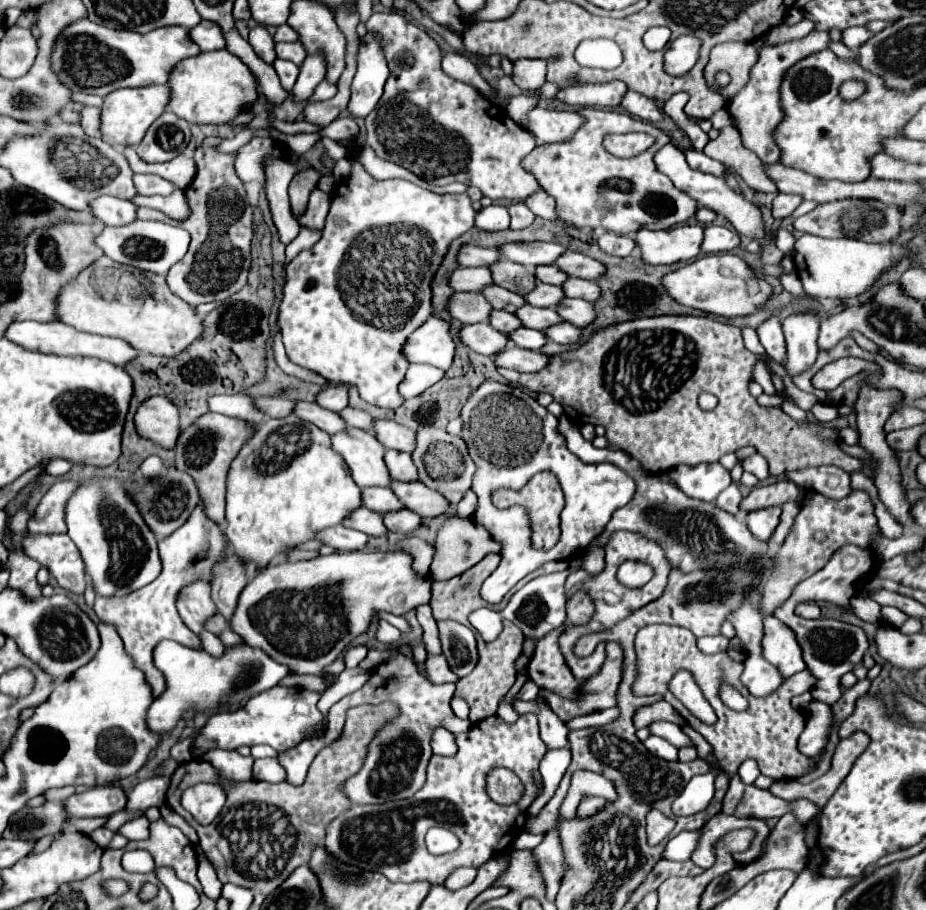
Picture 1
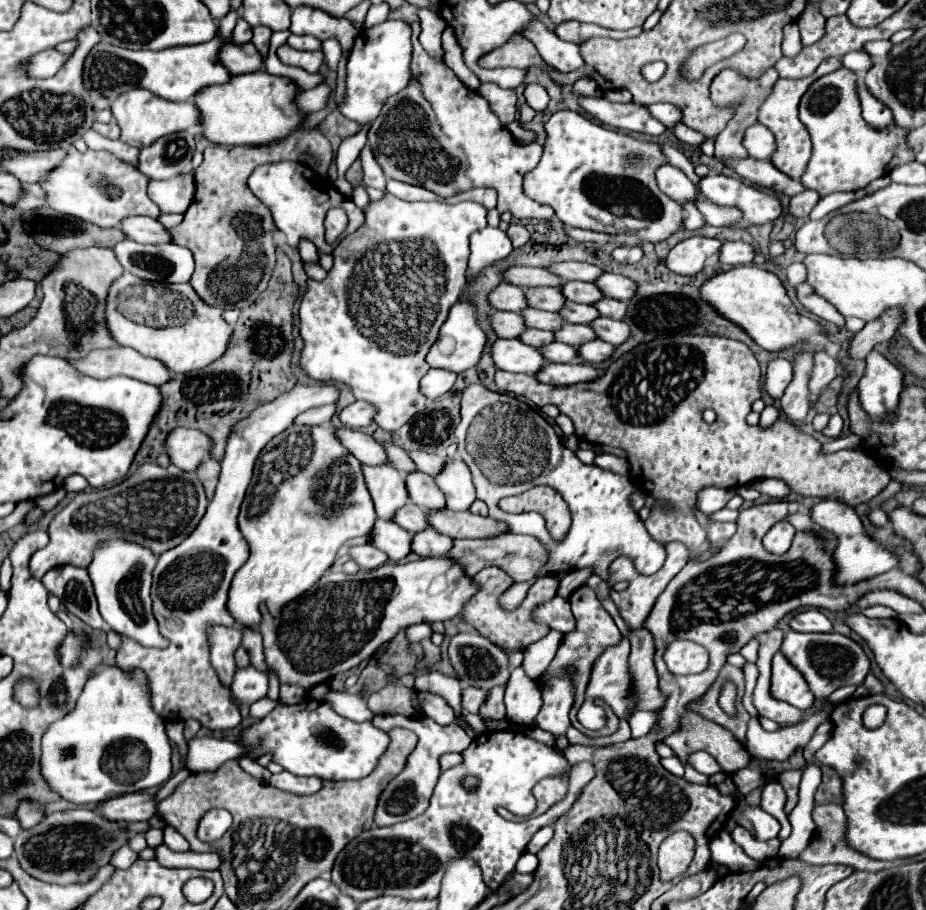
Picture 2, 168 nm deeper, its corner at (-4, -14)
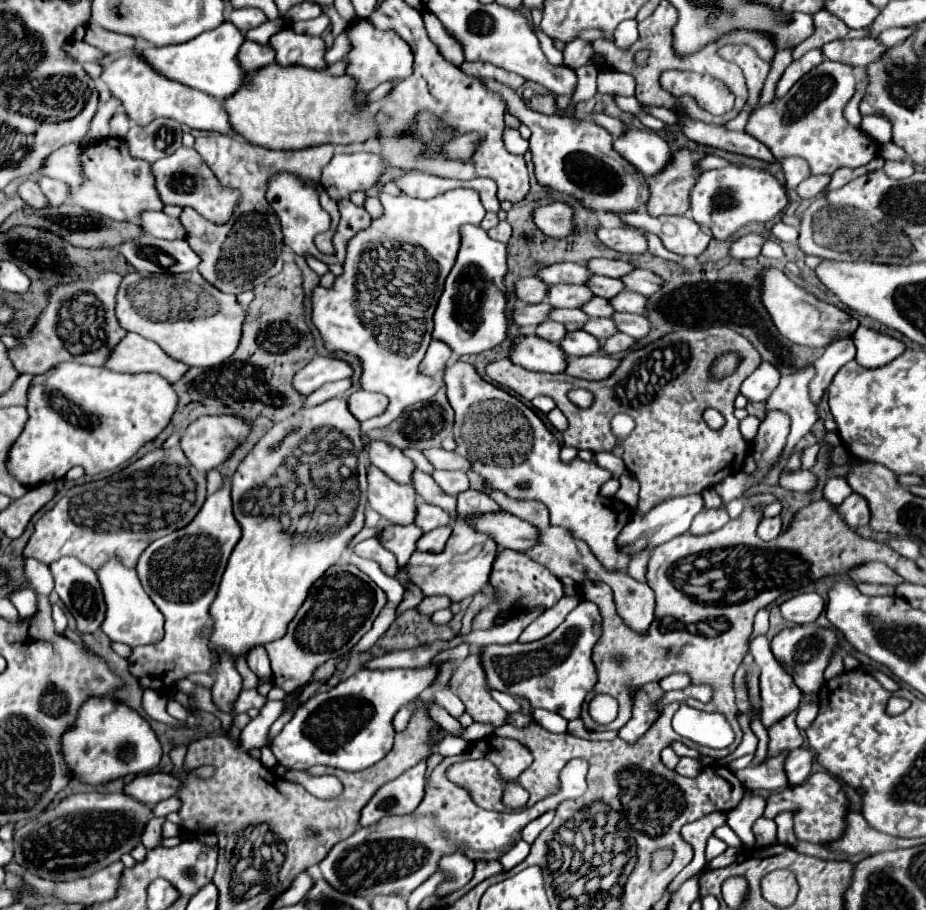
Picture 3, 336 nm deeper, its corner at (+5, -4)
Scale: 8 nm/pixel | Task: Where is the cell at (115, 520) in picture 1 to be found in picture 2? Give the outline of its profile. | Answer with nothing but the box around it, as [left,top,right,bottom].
[87,540,169,648]

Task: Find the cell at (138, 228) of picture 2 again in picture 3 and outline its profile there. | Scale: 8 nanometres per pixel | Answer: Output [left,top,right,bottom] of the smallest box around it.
[142,212,186,240]

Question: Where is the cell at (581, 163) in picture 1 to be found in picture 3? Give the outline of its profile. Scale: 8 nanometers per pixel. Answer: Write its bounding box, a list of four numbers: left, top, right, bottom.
[480,78,648,214]

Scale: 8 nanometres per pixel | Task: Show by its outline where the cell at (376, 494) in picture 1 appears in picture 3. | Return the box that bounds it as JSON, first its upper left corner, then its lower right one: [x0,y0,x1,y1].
[416,502,452,532]

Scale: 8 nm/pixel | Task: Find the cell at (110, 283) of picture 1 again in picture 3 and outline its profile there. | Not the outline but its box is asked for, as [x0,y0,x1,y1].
[116,272,246,368]

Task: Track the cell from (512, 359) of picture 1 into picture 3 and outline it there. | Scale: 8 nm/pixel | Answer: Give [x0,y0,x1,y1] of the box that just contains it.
[566,354,618,380]

